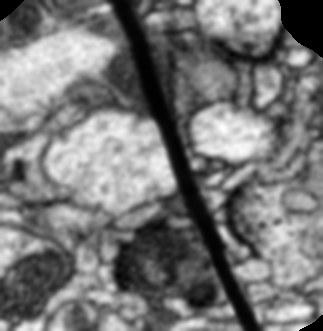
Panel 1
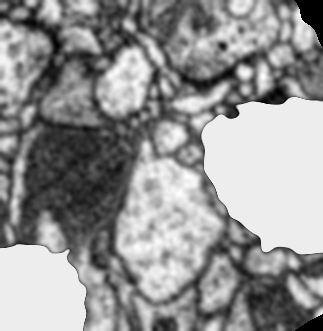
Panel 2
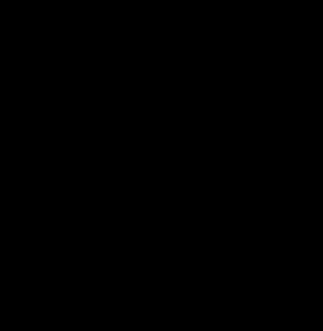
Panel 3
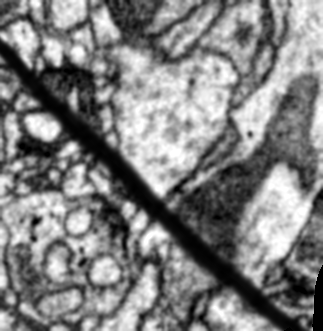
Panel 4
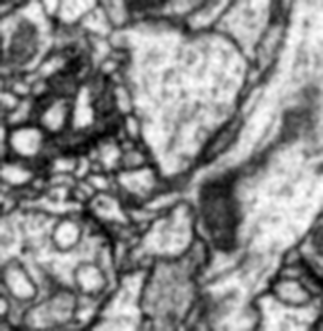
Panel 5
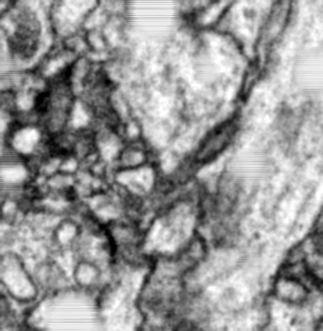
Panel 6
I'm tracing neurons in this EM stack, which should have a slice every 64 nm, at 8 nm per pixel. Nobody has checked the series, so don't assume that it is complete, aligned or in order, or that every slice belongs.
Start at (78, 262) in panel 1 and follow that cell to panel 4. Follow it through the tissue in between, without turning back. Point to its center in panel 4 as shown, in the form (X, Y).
(106, 30)

